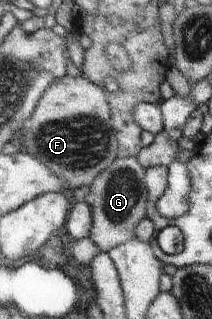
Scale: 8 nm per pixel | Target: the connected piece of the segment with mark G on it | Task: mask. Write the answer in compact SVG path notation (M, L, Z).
M117 157L91 183L84 200L91 209L92 229L89 240L102 253L135 237L135 229L147 212L147 189L144 186L145 170L136 157Z

